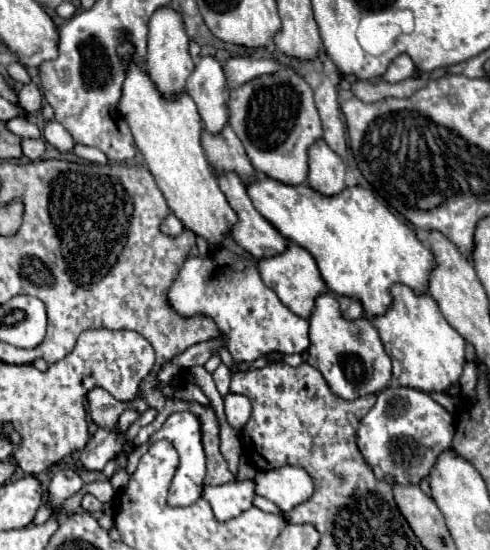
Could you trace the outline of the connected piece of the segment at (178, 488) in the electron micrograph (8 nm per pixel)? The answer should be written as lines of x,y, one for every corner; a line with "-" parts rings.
191,412
171,414
165,420
165,424
161,426
161,430
155,432
145,446
135,446
131,450
131,454
127,456
127,468
125,468
129,474
133,474
137,470
137,462
139,462
141,454
147,452
147,448
157,440
169,440
173,444
173,448
181,456
181,464
179,464
179,468
177,468
177,472
173,476
171,488
169,488
169,504
171,506
189,506
189,504
197,502
201,498
201,494
203,494
203,478
205,478
205,452
203,452
203,446
201,446
201,426
199,426
197,416
193,416

